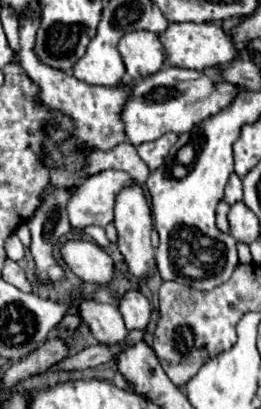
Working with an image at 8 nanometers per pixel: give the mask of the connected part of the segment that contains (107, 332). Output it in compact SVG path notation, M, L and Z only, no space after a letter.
M84 301L78 307L84 323L92 329L94 337L100 343L122 343L126 337L126 327L122 321L122 313L116 305L104 305L96 301Z

